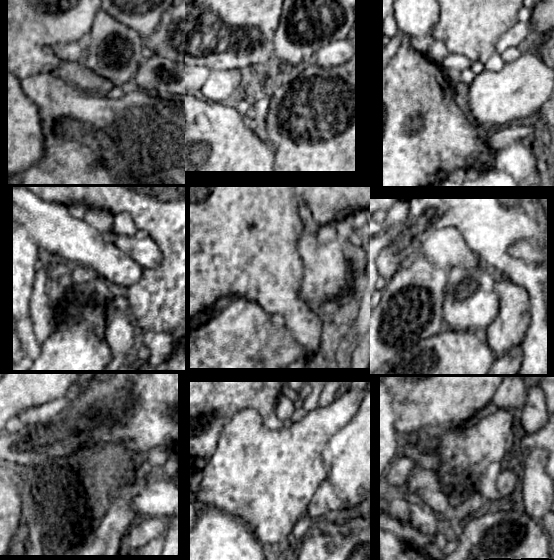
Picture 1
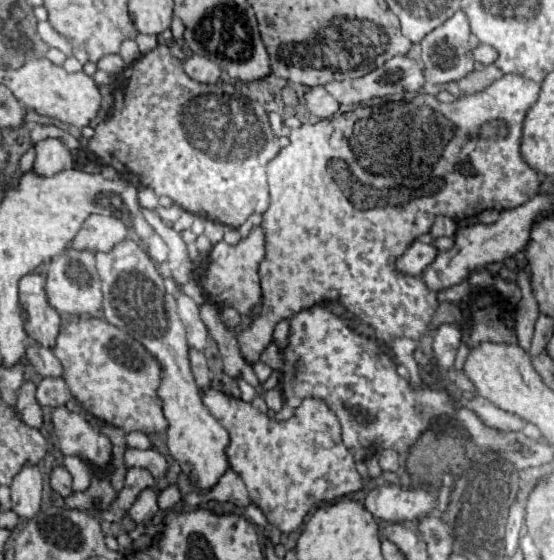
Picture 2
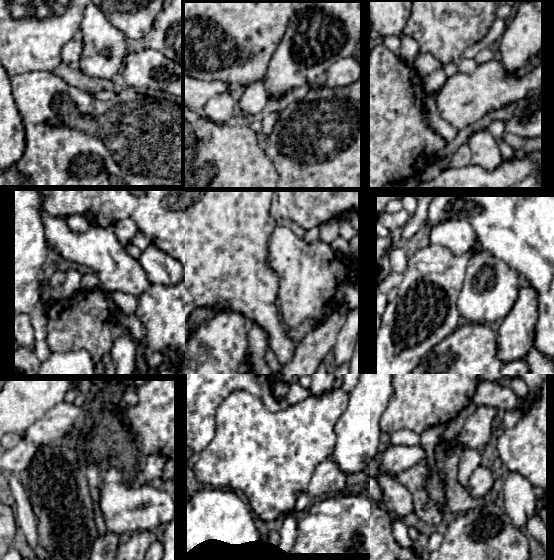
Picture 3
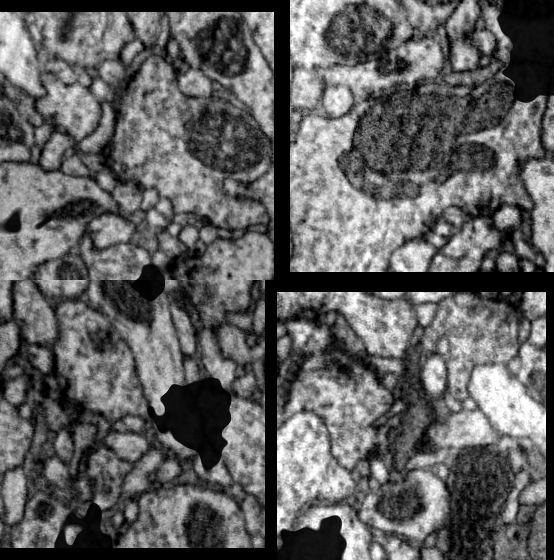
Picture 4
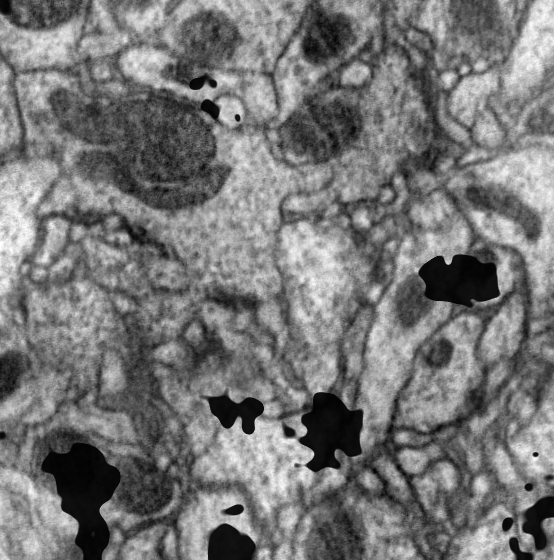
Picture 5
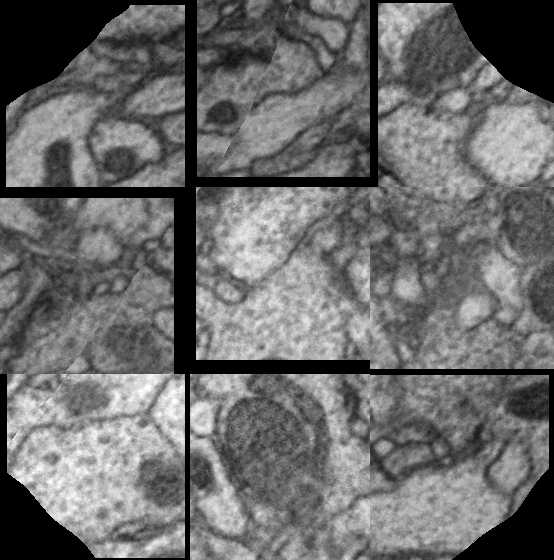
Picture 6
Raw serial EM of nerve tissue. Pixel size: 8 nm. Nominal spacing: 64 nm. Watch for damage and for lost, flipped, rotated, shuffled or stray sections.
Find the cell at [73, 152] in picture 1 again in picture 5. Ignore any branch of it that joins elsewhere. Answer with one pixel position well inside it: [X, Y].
[166, 190]

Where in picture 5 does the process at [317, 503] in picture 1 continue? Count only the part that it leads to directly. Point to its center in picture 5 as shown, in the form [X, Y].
[336, 474]

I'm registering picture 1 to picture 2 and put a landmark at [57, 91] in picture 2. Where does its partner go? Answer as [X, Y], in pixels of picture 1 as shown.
[509, 90]

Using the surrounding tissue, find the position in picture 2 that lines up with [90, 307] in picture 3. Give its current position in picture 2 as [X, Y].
[478, 303]

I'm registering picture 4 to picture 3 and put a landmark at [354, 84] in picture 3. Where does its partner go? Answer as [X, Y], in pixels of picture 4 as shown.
[185, 94]

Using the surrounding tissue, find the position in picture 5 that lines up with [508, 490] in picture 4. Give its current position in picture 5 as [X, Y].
[37, 478]

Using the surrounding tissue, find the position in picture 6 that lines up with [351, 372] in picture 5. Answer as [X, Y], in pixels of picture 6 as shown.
[312, 140]

